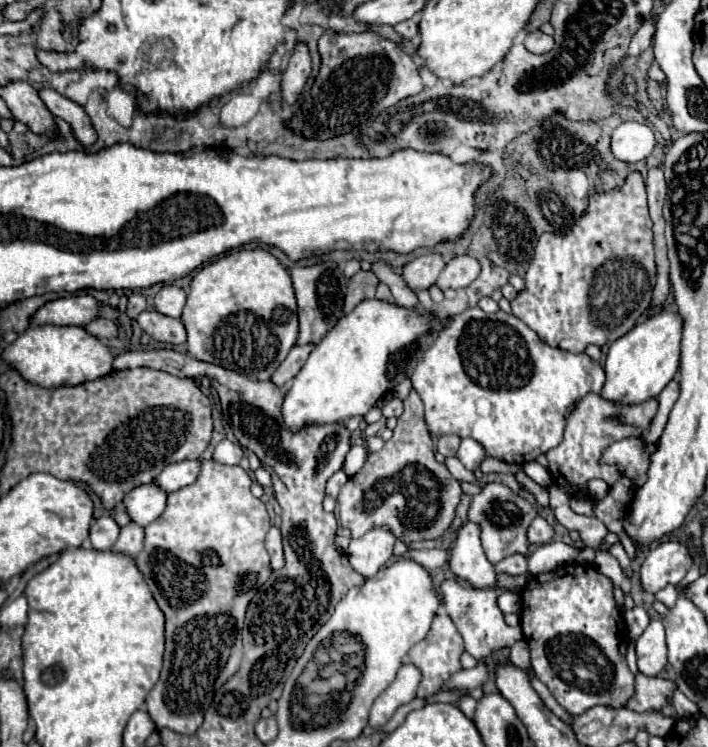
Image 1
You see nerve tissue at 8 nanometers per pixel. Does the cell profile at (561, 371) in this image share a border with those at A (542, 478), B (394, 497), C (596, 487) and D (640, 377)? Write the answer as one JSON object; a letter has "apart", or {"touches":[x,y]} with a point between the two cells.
{"A":{"touches":[528,461]},"B":{"touches":[423,413]},"C":"apart","D":{"touches":[604,380]}}

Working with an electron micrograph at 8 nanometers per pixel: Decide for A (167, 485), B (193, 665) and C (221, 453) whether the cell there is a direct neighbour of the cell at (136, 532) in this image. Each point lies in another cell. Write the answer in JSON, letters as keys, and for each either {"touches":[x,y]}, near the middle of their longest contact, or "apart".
{"A":"apart","B":{"touches":[143,544]},"C":"apart"}

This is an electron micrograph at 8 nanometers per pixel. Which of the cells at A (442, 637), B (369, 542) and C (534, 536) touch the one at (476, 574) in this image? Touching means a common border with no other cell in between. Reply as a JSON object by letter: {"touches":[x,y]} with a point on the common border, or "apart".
{"A":"apart","B":"apart","C":"apart"}

